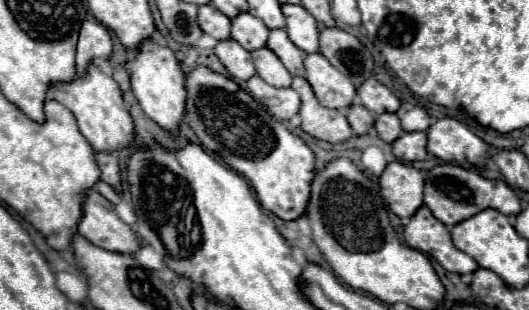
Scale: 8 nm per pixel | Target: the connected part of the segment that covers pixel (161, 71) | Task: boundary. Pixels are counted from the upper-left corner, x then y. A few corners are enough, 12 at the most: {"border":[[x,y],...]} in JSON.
{"border":[[145,40],[129,60],[143,112],[177,138],[185,74],[171,48]]}

